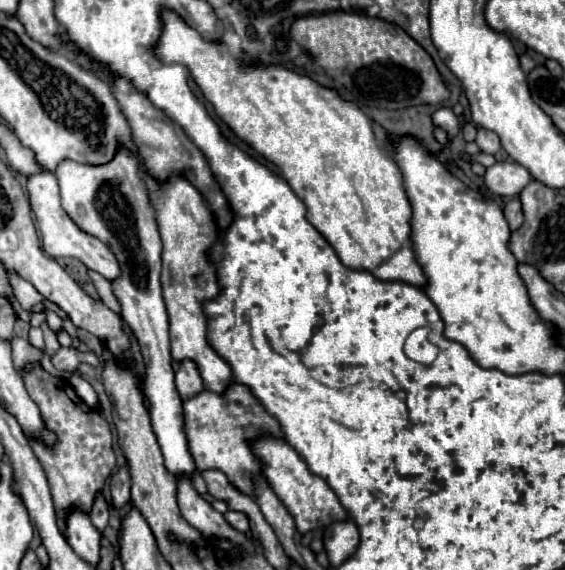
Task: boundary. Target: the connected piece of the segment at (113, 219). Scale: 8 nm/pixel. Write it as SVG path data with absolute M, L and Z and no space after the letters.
M119 150L111 164L91 168L65 160L57 172L61 188L61 204L69 218L87 234L107 244L119 262L121 276L111 280L111 290L121 304L121 316L135 332L145 360L145 396L149 400L151 428L157 436L163 464L173 478L191 476L197 466L189 452L183 430L183 402L173 382L167 308L163 304L159 274L161 274L161 238L147 200L147 188L139 176L139 164L127 150Z

